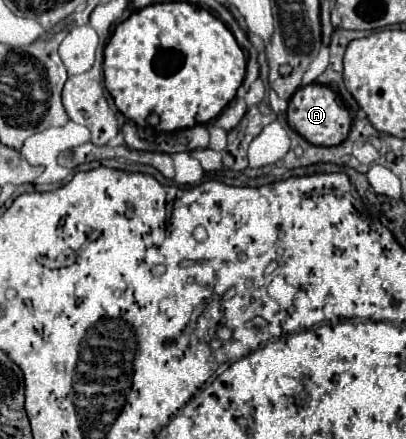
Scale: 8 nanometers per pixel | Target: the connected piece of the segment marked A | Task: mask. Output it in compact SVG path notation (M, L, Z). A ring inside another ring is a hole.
M309 84L301 86L289 100L287 108L287 122L289 126L299 132L309 144L315 146L339 146L345 142L349 128L351 128L351 114L345 106L337 102L337 94L323 84Z

